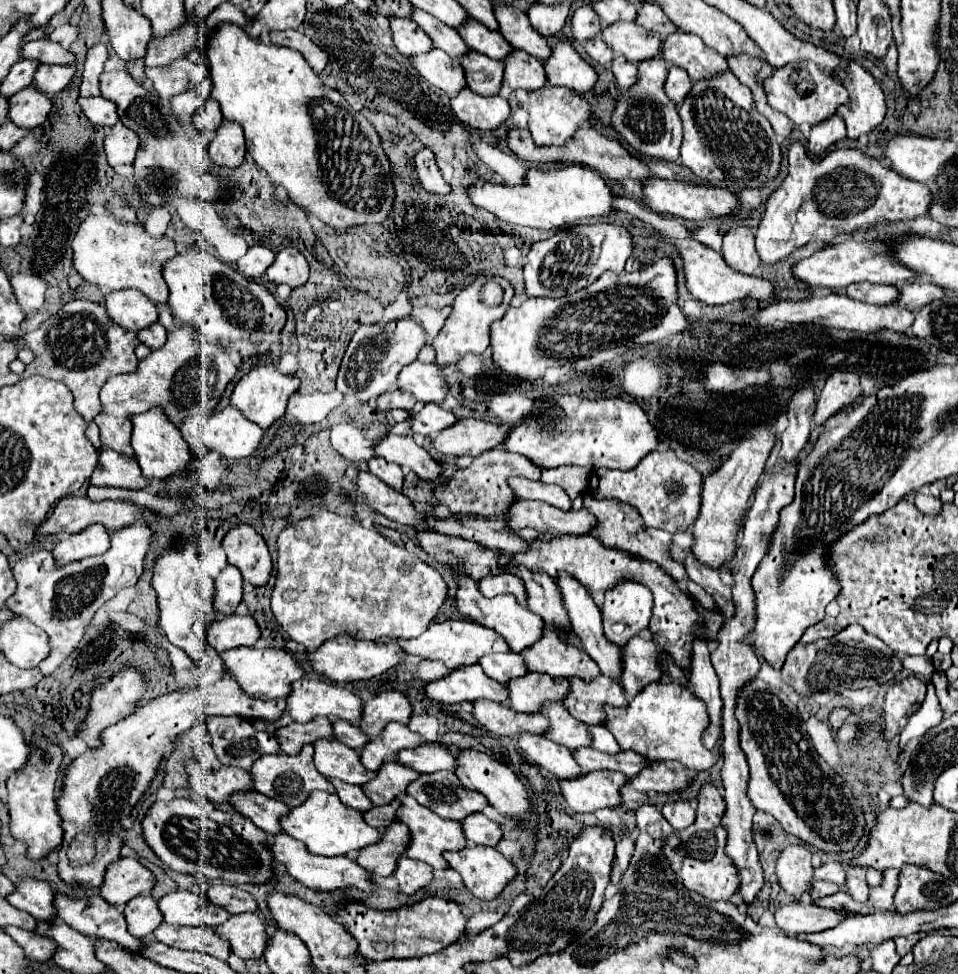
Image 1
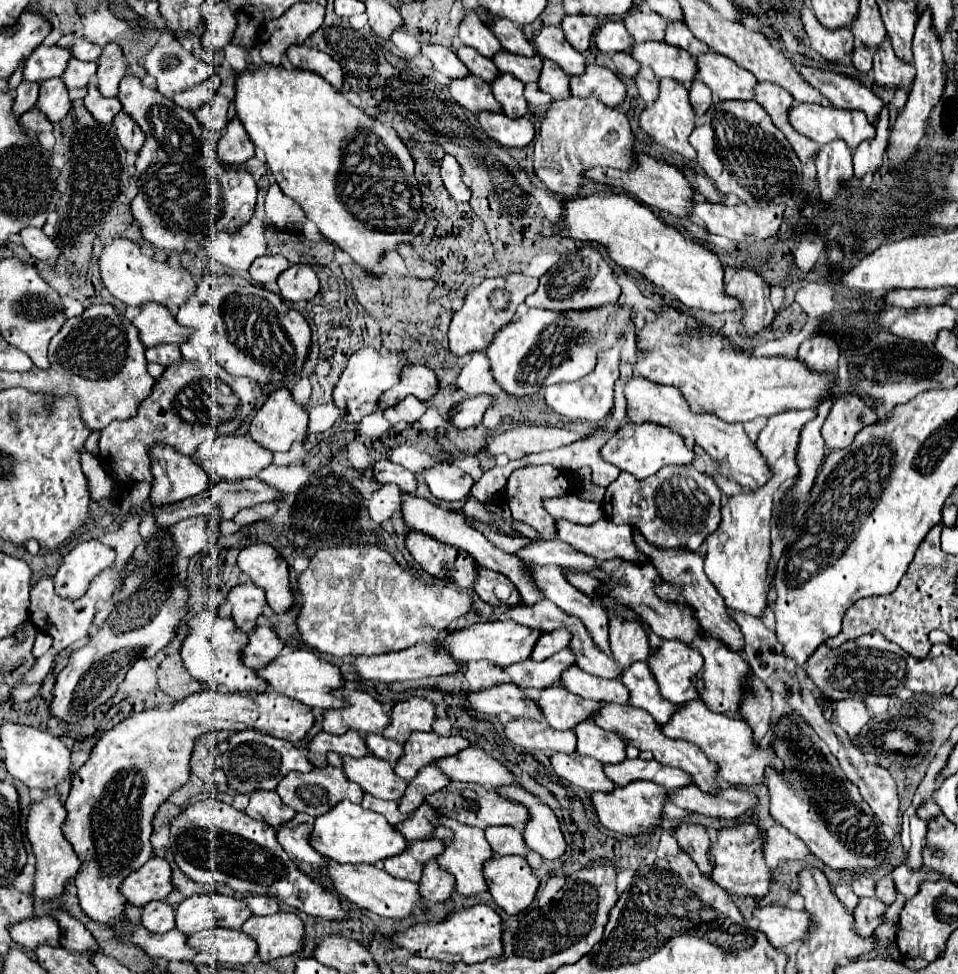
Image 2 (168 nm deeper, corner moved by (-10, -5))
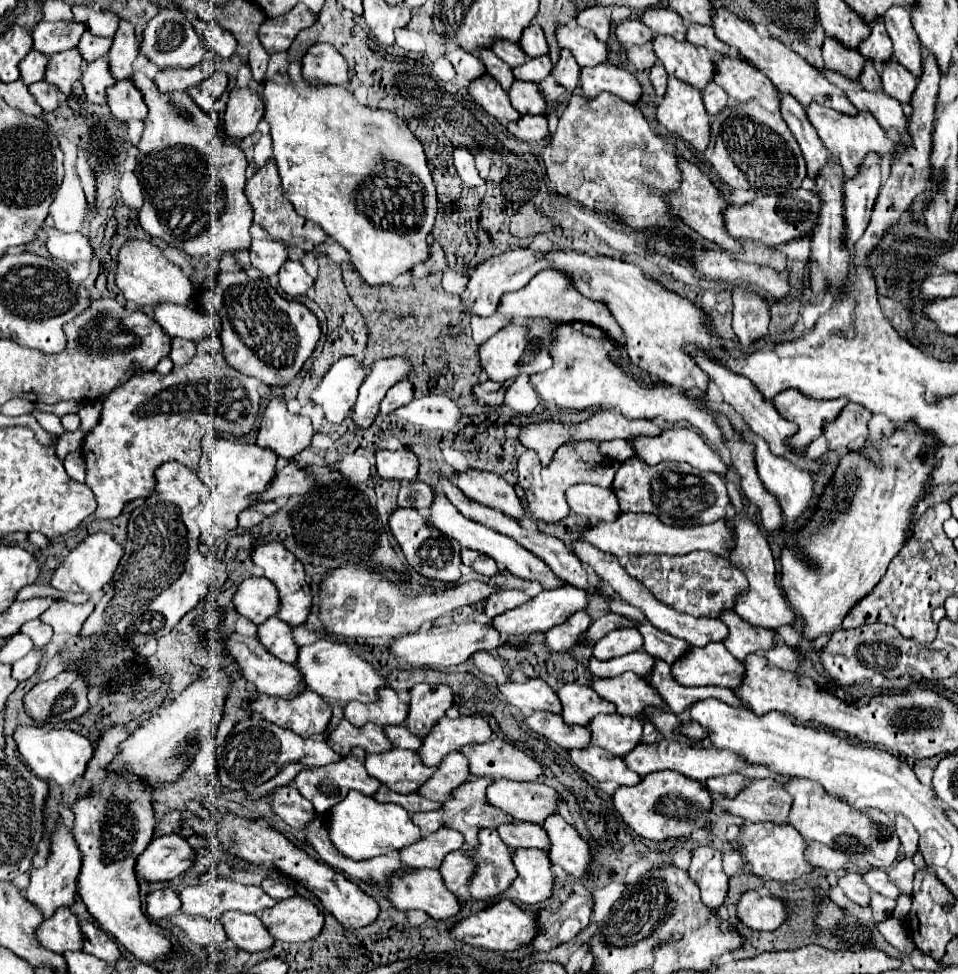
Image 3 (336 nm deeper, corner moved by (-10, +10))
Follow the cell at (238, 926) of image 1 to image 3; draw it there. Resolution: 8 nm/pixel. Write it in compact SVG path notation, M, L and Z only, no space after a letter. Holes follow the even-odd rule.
M292 896L276 902L260 914L260 920L270 936L282 942L312 940L324 926L322 912L304 896Z

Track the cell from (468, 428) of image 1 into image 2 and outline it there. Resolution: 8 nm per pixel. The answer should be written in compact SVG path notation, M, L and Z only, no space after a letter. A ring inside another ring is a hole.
M516 425L514 429L508 429L506 433L496 435L492 443L486 445L486 451L494 457L500 453L506 453L508 459L522 459L528 453L540 453L540 451L556 449L562 445L570 445L588 435L590 433L568 431L566 427Z

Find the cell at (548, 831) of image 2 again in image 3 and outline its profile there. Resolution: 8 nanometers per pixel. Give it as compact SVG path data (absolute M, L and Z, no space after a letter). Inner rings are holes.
M552 814L542 822L542 828L548 834L550 840L550 862L562 866L568 874L572 874L574 878L582 878L592 852L590 852L590 844L584 842L578 832L566 824L566 820L560 814Z

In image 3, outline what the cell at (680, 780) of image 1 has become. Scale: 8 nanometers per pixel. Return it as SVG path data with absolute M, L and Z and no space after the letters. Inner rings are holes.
M772 778L746 780L746 786L734 798L720 796L714 798L714 804L748 822L788 822L790 794Z

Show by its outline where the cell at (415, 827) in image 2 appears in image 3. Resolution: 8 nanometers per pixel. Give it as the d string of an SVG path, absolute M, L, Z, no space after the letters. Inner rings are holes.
M478 778L474 782L466 782L462 786L458 786L454 792L452 792L452 798L446 800L442 804L442 808L438 810L432 810L432 812L418 812L418 814L412 814L412 822L422 830L422 834L430 834L430 832L436 832L438 828L442 826L448 826L448 828L454 828L458 830L466 842L474 848L474 844L478 844L478 828L498 828L498 824L504 824L504 822L512 822L512 816L506 816L504 812L498 812L494 808L490 808L486 804L486 784L490 784L492 778Z

